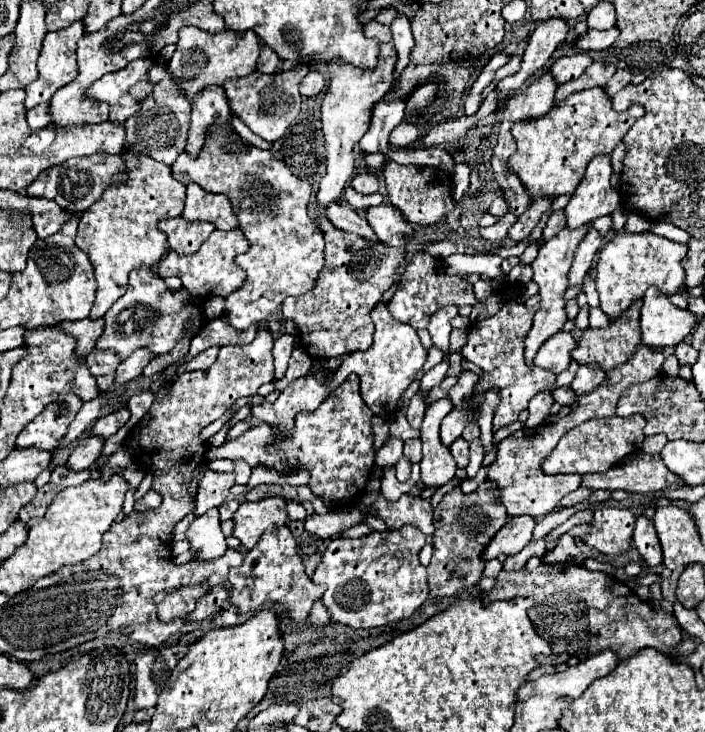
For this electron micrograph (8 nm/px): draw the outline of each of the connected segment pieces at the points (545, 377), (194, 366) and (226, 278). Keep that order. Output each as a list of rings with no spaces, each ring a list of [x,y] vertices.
[[[512,294],[504,296],[502,308],[480,322],[474,322],[468,330],[468,342],[462,346],[462,356],[484,370],[480,376],[480,382],[474,386],[474,392],[484,394],[490,386],[500,388],[500,404],[494,412],[494,430],[500,426],[512,424],[518,420],[518,414],[528,408],[528,402],[532,396],[536,396],[546,386],[552,386],[556,382],[556,376],[552,372],[546,372],[538,366],[528,368],[524,362],[524,338],[528,330],[532,328],[532,310],[526,310],[526,306],[518,300],[514,300]]]
[[[212,346],[212,348],[208,348],[208,350],[204,350],[204,352],[200,352],[196,358],[192,358],[192,360],[188,360],[186,364],[182,364],[182,368],[178,368],[178,374],[182,374],[182,372],[192,372],[192,370],[208,370],[212,364],[214,364],[214,360],[216,360],[216,356],[218,356],[218,346]]]
[[[240,228],[214,230],[212,236],[208,236],[208,240],[200,246],[200,250],[194,256],[178,256],[176,252],[168,252],[158,264],[158,276],[162,276],[162,278],[178,276],[182,280],[184,288],[192,296],[200,296],[200,298],[222,296],[224,298],[230,292],[234,292],[234,288],[242,286],[242,280],[246,278],[246,274],[242,274],[242,270],[234,264],[234,256],[246,252],[248,246],[250,244]]]

